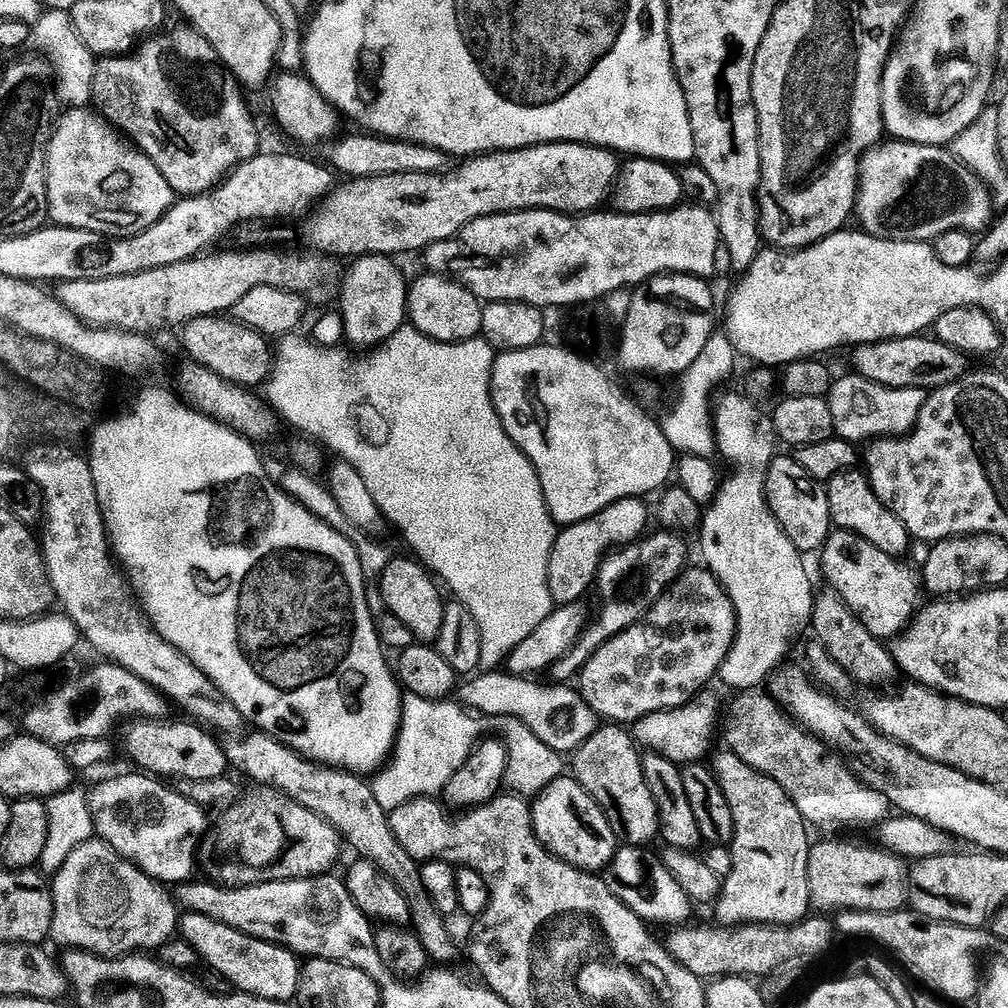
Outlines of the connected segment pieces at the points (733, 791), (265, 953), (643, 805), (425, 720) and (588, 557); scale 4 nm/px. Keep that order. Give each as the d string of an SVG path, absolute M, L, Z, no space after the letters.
M721 750L721 752L713 751L710 756L710 767L712 773L716 776L716 780L720 784L722 794L726 794L726 802L730 802L730 814L734 818L734 838L730 845L733 869L730 874L723 877L722 891L715 901L714 909L716 908L715 919L725 926L735 926L738 924L788 924L791 912L797 912L797 917L804 918L809 915L808 908L812 904L812 895L810 894L810 886L808 885L808 850L810 847L810 839L808 840L809 825L798 810L798 806L794 806L794 802L788 797L788 792L782 790L782 786L778 786L778 782L774 782L774 778L770 778L766 774L762 774L758 770L754 770L750 766L746 766L746 762L742 762L742 758L738 758L738 754Z
M188 912L187 915L179 921L178 924L178 932L179 935L182 937L185 936L186 939L188 939L188 944L190 947L193 948L194 951L197 952L198 955L201 956L202 959L205 960L206 963L209 964L210 967L213 968L214 971L217 972L220 976L225 976L226 979L229 980L230 983L233 984L233 989L239 990L241 993L250 995L250 996L261 996L263 1000L283 1000L285 1002L291 1002L292 999L295 998L295 996L298 996L298 993L301 991L302 988L302 964L300 966L300 963L302 963L301 957L297 955L297 953L294 953L290 951L288 948L281 948L279 944L271 944L270 942L266 942L265 940L259 940L258 938L254 938L253 936L243 936L241 932L238 930L234 930L230 926L226 926L221 922L221 920L211 920L208 916L203 916L200 912Z
M600 726L571 757L571 760L573 759L571 775L595 798L596 803L608 815L608 821L612 823L612 827L623 839L625 836L628 839L625 841L632 846L651 845L651 840L660 836L658 806L654 802L654 794L650 794L650 786L644 777L642 762L640 761L641 755L642 752L636 740L623 727Z
M405 691L402 722L392 754L392 768L383 767L379 776L371 781L374 797L380 806L389 812L415 799L439 795L476 748L476 741L470 736L465 737L478 728L473 718L476 719L457 703L428 700Z
M640 498L619 500L588 520L567 525L557 535L548 563L548 589L553 605L581 603L588 587L597 583L600 564L605 557L617 546L627 546L641 539L640 535L648 528L648 508L644 503Z

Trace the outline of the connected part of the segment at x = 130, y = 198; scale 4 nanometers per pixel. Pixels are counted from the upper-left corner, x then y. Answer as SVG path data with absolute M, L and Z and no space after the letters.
M69 107L55 125L48 144L51 223L81 232L116 236L112 238L131 238L161 223L171 208L173 211L174 193L146 153L121 135L99 111L90 111L87 107Z

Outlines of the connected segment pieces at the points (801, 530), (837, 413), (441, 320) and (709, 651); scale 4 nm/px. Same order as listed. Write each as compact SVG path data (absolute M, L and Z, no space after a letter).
M780 454L772 461L768 471L768 505L790 542L794 542L801 554L819 553L823 549L834 528L828 490L821 481L798 466L795 455Z
M849 374L845 380L837 379L833 383L826 399L837 422L843 421L844 415L848 412L848 421L845 424L843 421L839 429L839 439L872 442L877 438L907 436L918 422L926 392L922 388L883 388L880 384L870 382L866 378Z
M427 274L409 287L409 321L424 336L444 343L464 343L481 333L483 303L467 288L442 274Z
M699 566L689 567L684 575L672 585L670 591L661 596L658 603L652 607L651 612L648 613L646 619L628 628L622 634L618 634L614 639L607 640L601 648L594 653L587 664L584 665L582 671L579 673L580 684L578 684L578 691L583 696L586 703L593 709L597 717L606 719L608 722L615 722L620 726L632 726L636 721L646 718L647 715L658 714L660 711L673 711L675 708L680 708L685 704L691 704L696 696L695 692L707 682L711 676L715 677L720 671L720 663L727 660L728 651L732 649L732 641L736 639L736 611L732 605L732 599L728 597L724 587L717 580L714 573L708 571L707 567Z

